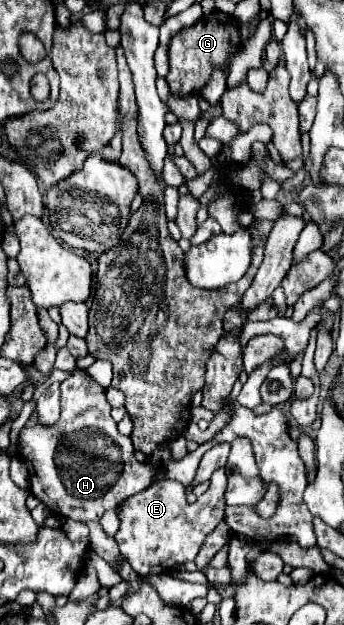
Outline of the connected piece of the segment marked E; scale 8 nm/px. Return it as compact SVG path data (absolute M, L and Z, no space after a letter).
M218 468L210 478L210 488L190 504L179 482L166 480L134 494L120 510L120 530L114 536L122 558L140 578L162 574L196 558L204 538L224 520L226 470Z

